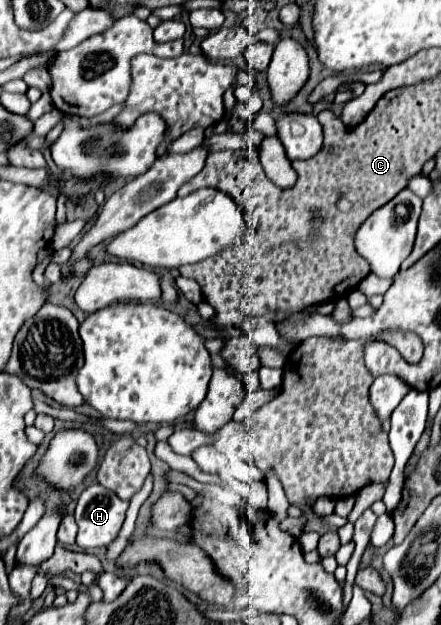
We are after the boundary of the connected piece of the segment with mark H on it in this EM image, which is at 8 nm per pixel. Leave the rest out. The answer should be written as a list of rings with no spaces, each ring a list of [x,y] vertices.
[[[99,483],[87,487],[75,507],[75,523],[79,525],[77,545],[81,549],[107,547],[117,537],[127,507],[129,501],[119,499]]]

